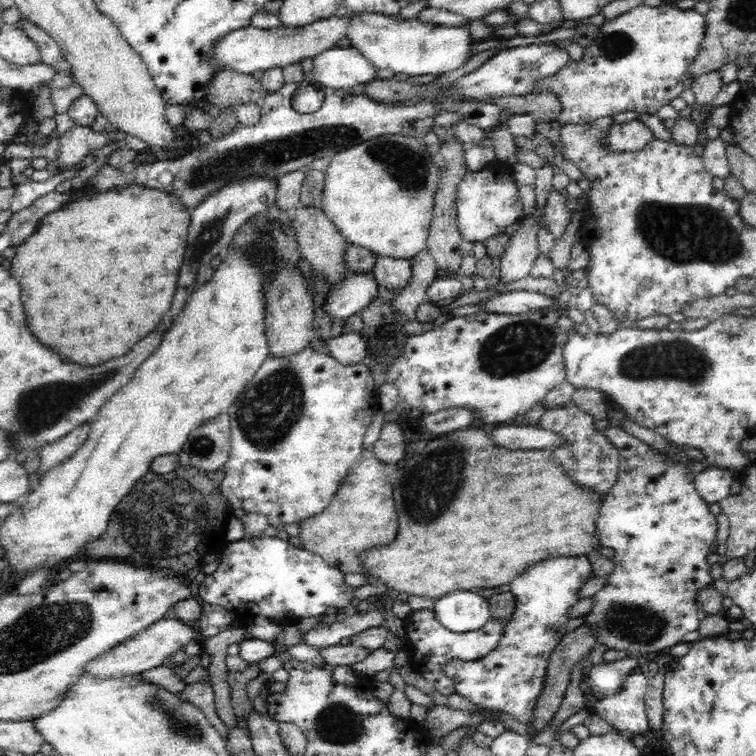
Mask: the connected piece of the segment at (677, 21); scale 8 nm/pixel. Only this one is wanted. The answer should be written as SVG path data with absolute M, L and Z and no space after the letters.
M640 3L632 10L606 20L598 28L598 36L584 50L584 60L570 60L556 75L538 80L531 94L552 92L562 101L562 113L558 122L564 125L591 122L594 119L614 117L626 111L655 115L663 106L670 105L672 99L693 86L687 71L700 53L705 35L705 15L693 9L680 9L668 4L656 7Z

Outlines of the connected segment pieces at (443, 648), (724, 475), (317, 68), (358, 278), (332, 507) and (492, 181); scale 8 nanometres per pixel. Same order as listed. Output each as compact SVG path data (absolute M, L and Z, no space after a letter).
M417 610L404 619L407 638L411 642L412 660L410 666L424 677L440 694L454 694L452 679L445 674L445 663L453 661L476 661L496 650L504 630L504 623L494 617L478 631L471 633L453 633L444 628L436 618L436 611Z
M708 467L695 476L695 487L704 502L712 504L726 498L735 491L739 474L729 469Z
M332 47L313 58L314 69L309 77L321 88L334 90L351 89L361 84L370 84L377 79L376 68L360 52L352 47Z
M354 272L328 291L323 302L323 311L330 318L348 318L378 296L378 285L373 273Z
M363 449L360 458L352 465L348 476L332 496L328 506L316 516L300 522L300 539L303 549L318 554L328 566L342 573L362 574L360 554L374 546L382 546L396 538L398 514L392 498L392 482L397 474L395 464L382 462L374 451Z
M494 159L475 172L464 173L464 180L456 188L457 225L462 238L472 243L484 243L484 240L504 233L510 225L518 223L525 216L519 186L511 166L500 159Z

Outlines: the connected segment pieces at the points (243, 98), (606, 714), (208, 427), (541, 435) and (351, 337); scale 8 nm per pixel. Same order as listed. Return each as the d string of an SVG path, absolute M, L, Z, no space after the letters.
M232 69L222 70L212 78L211 89L205 98L214 107L234 107L240 104L256 103L268 94L260 80L252 75L240 74Z
M640 671L630 674L616 694L591 703L591 714L603 718L617 730L646 735L649 727L644 693L648 688L648 680Z
M229 414L216 416L188 434L183 451L190 456L192 466L204 472L219 471L231 451Z
M500 425L490 431L490 438L508 450L542 450L561 443L560 436L540 426Z
M343 332L327 340L329 354L344 366L364 362L367 359L367 341L354 332Z

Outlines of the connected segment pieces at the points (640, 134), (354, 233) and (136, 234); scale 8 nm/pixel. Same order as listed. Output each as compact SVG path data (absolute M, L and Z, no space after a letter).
M632 120L625 124L615 124L607 134L607 146L611 150L642 150L654 138L646 124L640 120Z
M382 134L370 138L333 154L324 176L322 209L349 244L362 246L378 257L408 260L427 248L439 175L434 156L428 152L422 138L402 134Z
M124 186L124 190L110 190L110 192L102 194L88 193L78 196L74 201L67 202L60 210L44 216L40 220L40 226L36 228L36 232L16 250L16 256L11 259L12 268L10 268L12 278L16 278L20 282L28 326L30 326L32 334L38 338L38 342L50 346L52 350L70 358L76 364L96 366L96 364L104 364L116 356L126 354L130 350L130 346L134 346L136 342L140 342L140 338L144 338L152 330L156 330L156 326L160 324L160 318L170 310L172 298L176 294L176 282L178 282L180 266L184 260L190 220L190 212L180 202L176 202L174 196L164 194L160 190L142 188L142 186Z

